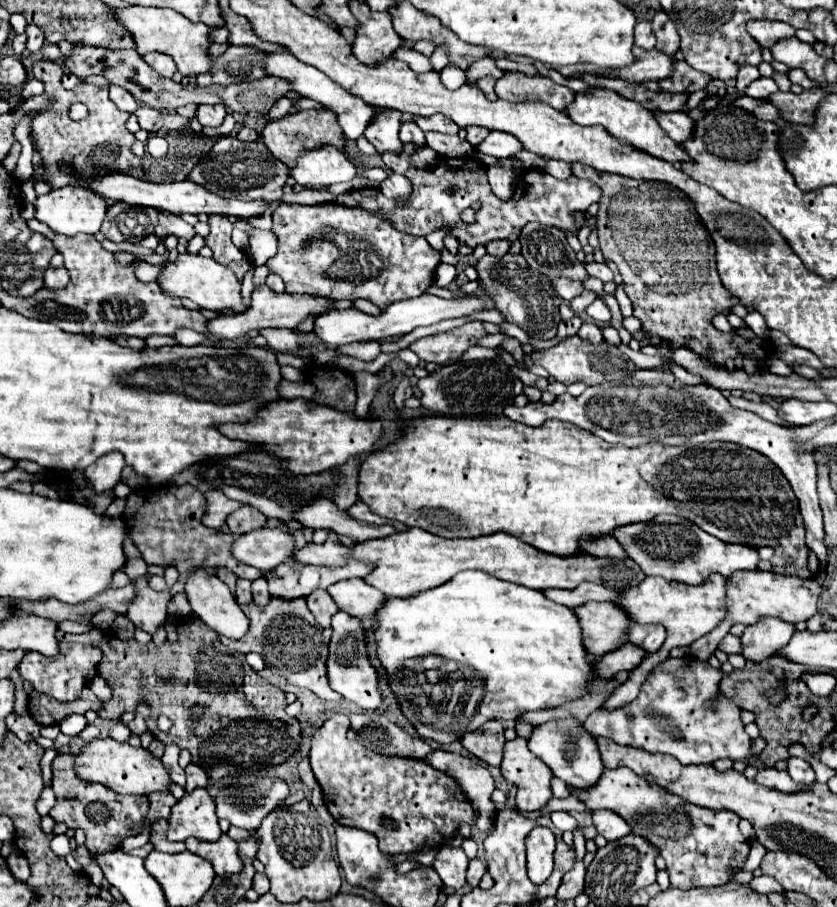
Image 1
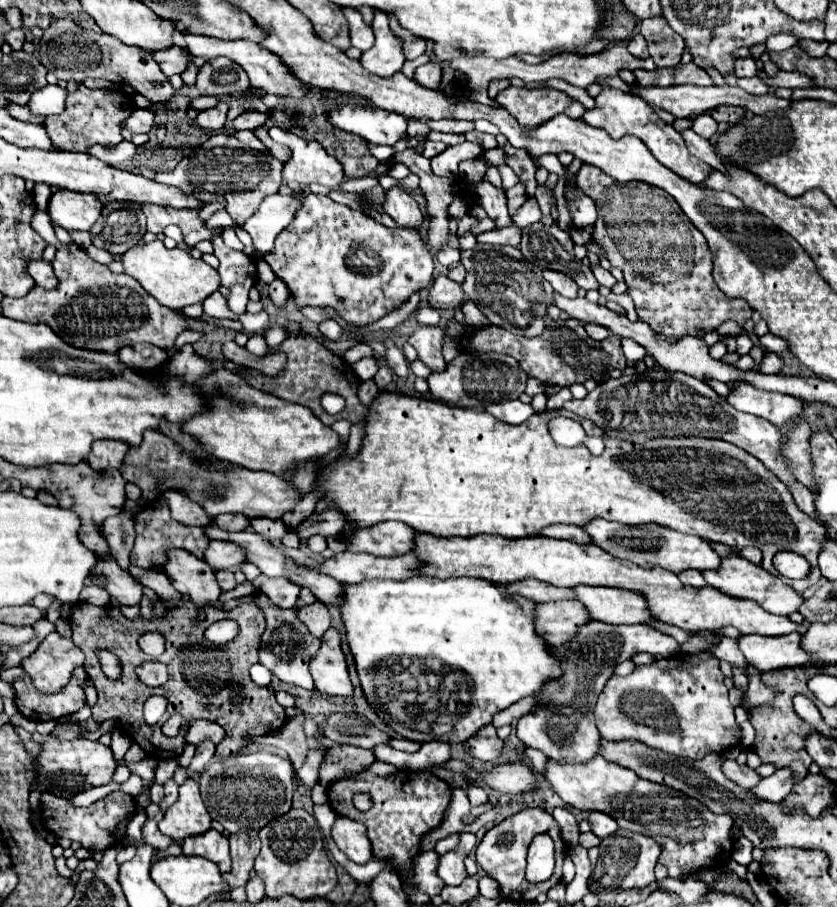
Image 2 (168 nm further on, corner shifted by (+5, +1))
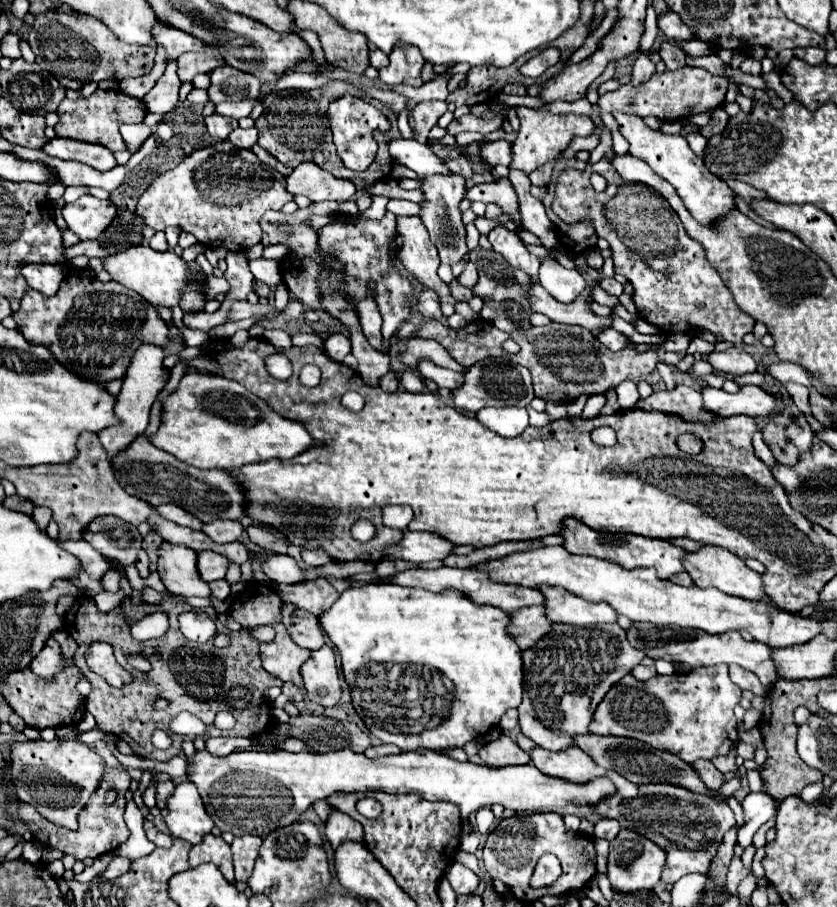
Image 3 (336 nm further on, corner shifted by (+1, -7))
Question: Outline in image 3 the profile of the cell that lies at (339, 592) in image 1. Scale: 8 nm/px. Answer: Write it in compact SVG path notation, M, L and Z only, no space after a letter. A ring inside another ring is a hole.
M266 555L260 563L260 569L274 581L274 583L298 583L304 581L304 575L296 561L288 555Z

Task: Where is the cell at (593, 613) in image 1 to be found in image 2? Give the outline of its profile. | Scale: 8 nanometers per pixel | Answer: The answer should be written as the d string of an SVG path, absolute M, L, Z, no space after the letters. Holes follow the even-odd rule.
M550 601L536 605L536 631L552 647L566 645L582 625L590 623L588 609L580 601Z

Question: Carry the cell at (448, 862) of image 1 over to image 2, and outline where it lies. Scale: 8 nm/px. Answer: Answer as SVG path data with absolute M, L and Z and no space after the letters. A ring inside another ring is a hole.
M462 833L462 843L458 849L448 851L444 855L440 855L438 859L438 877L446 883L446 885L460 885L468 873L464 869L464 857L470 853L476 845L476 836L472 833Z

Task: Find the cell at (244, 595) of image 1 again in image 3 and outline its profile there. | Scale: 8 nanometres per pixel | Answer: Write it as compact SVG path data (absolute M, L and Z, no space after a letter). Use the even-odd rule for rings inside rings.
M226 579L212 581L208 587L212 589L212 595L214 595L216 599L220 599L220 601L226 601L226 599L228 599L228 595L230 595L230 585L228 585L228 581L226 581Z

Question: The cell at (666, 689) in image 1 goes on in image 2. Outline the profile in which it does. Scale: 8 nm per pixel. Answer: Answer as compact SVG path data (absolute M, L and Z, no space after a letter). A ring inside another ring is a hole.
M678 653L676 657L658 659L650 665L636 667L626 677L612 675L598 697L596 703L596 725L604 739L624 741L636 739L648 747L660 749L682 759L700 759L708 753L726 753L740 745L740 727L734 721L734 705L728 701L728 689L724 685L724 675L718 667L718 659L704 653Z

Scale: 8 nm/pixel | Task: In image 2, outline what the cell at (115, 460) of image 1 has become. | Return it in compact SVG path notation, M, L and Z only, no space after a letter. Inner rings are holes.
M96 441L92 445L92 453L88 457L88 465L94 471L108 471L108 469L120 469L122 459L128 451L128 445L124 441Z

